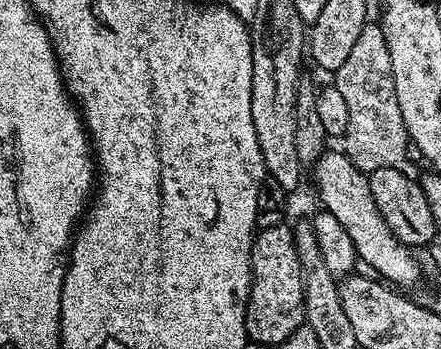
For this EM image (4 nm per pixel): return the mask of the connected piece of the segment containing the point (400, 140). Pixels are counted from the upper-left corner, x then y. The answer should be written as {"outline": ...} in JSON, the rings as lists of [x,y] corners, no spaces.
{"outline":[[[380,24],[362,28],[362,36],[358,36],[346,64],[334,71],[334,78],[334,85],[342,92],[349,112],[349,123],[342,137],[342,149],[348,159],[367,175],[378,168],[403,163],[404,153],[410,150],[410,141],[395,96],[390,49]]]}

